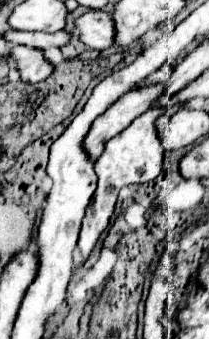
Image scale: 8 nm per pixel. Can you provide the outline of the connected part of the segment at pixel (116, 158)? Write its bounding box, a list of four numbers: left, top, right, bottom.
[78,107,166,259]

